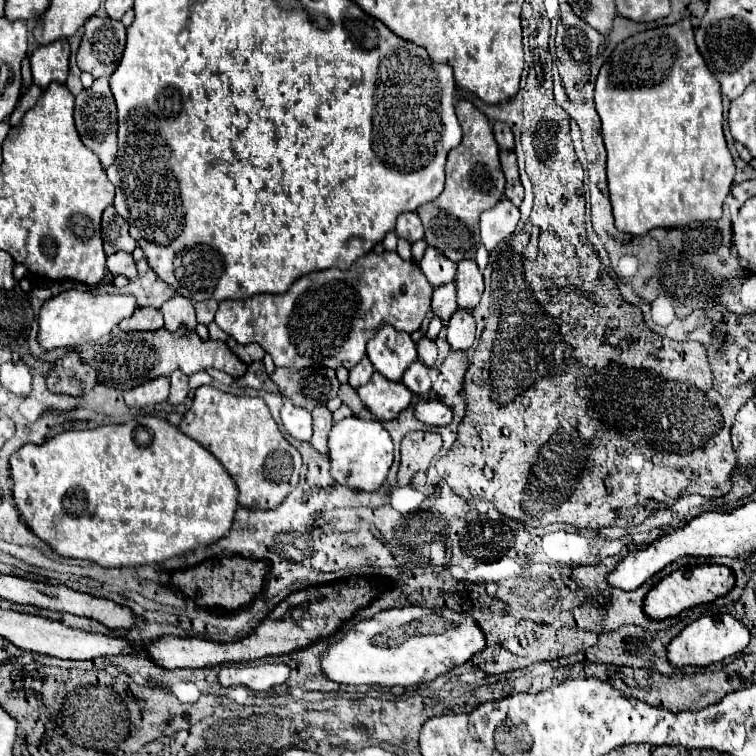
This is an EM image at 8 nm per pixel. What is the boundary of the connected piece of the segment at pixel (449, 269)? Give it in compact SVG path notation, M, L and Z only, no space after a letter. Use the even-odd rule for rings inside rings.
M432 246L426 248L426 254L420 260L420 268L434 288L456 280L456 264L446 260L446 256L442 256L442 252Z

